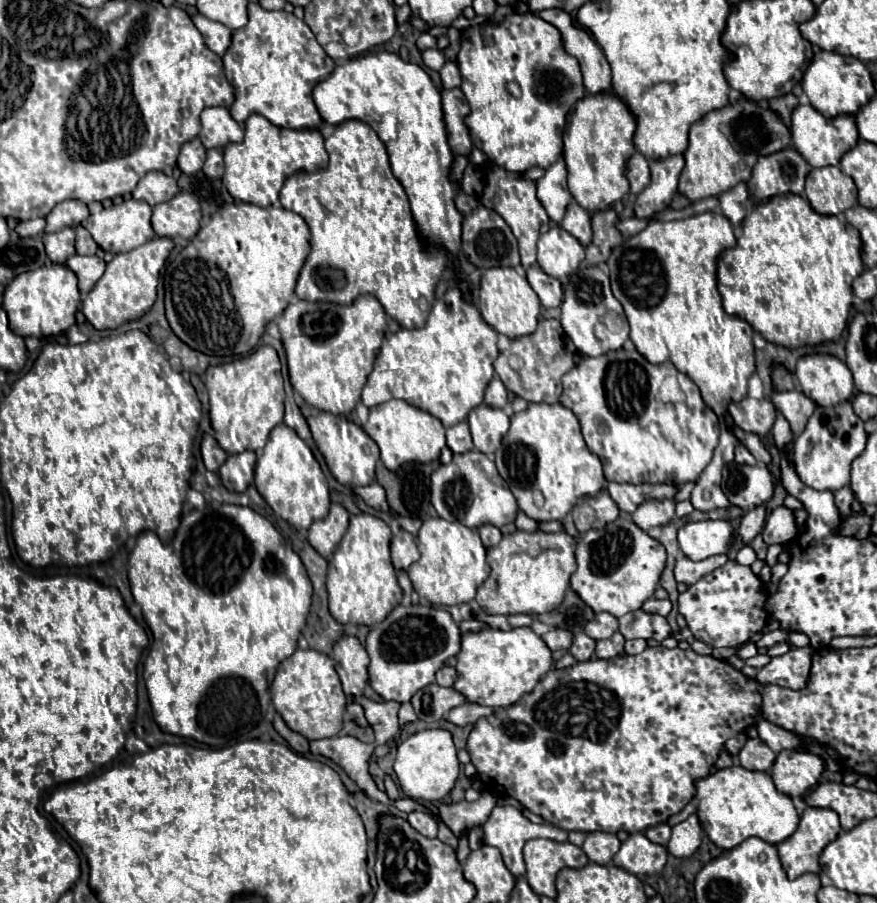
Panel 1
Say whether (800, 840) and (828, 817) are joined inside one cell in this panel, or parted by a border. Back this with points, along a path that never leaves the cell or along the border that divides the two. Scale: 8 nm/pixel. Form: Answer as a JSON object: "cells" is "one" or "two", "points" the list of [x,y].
{"cells":"one","points":[[803,824]]}

